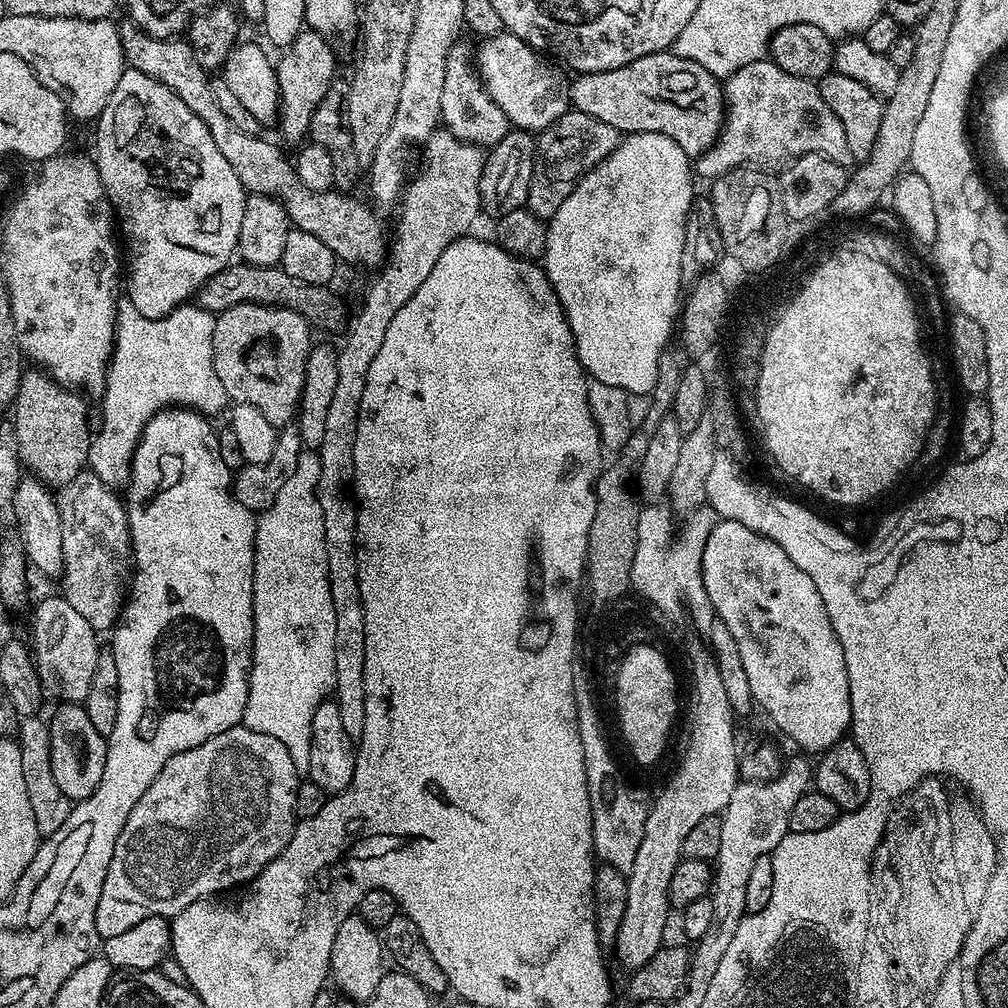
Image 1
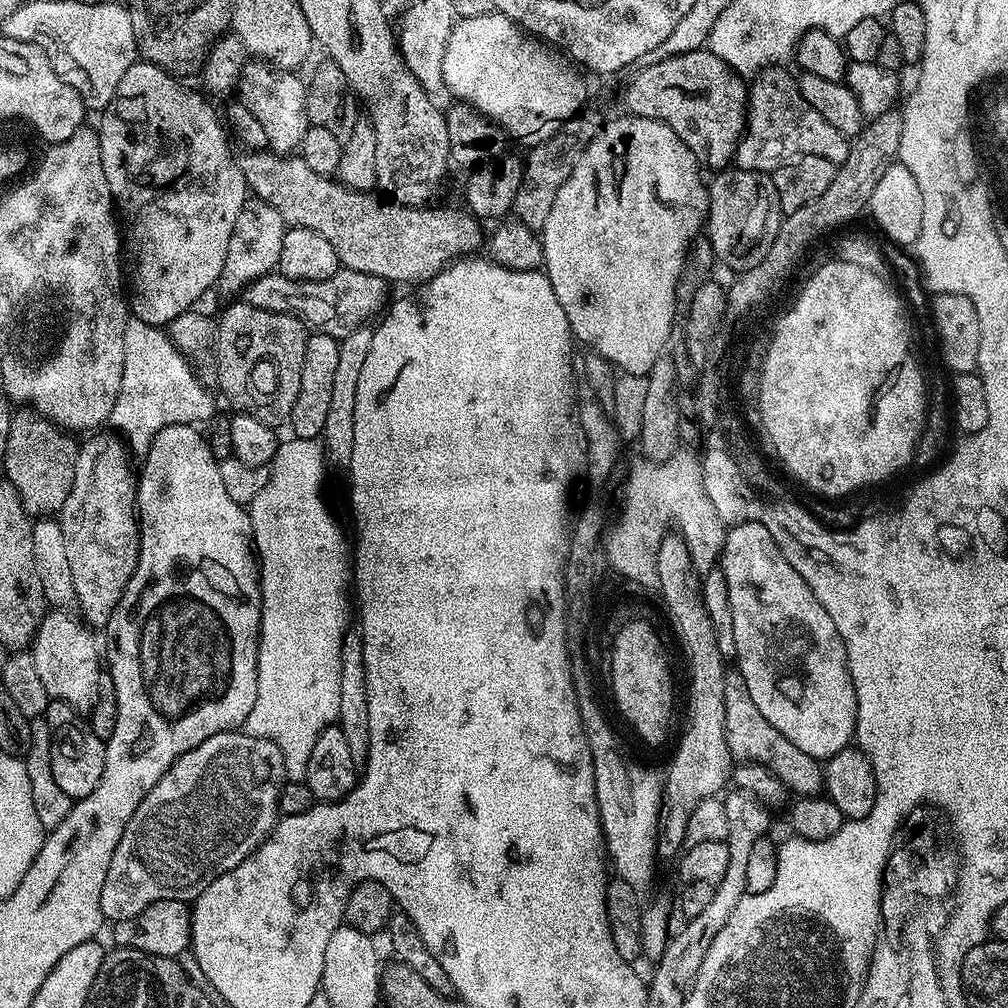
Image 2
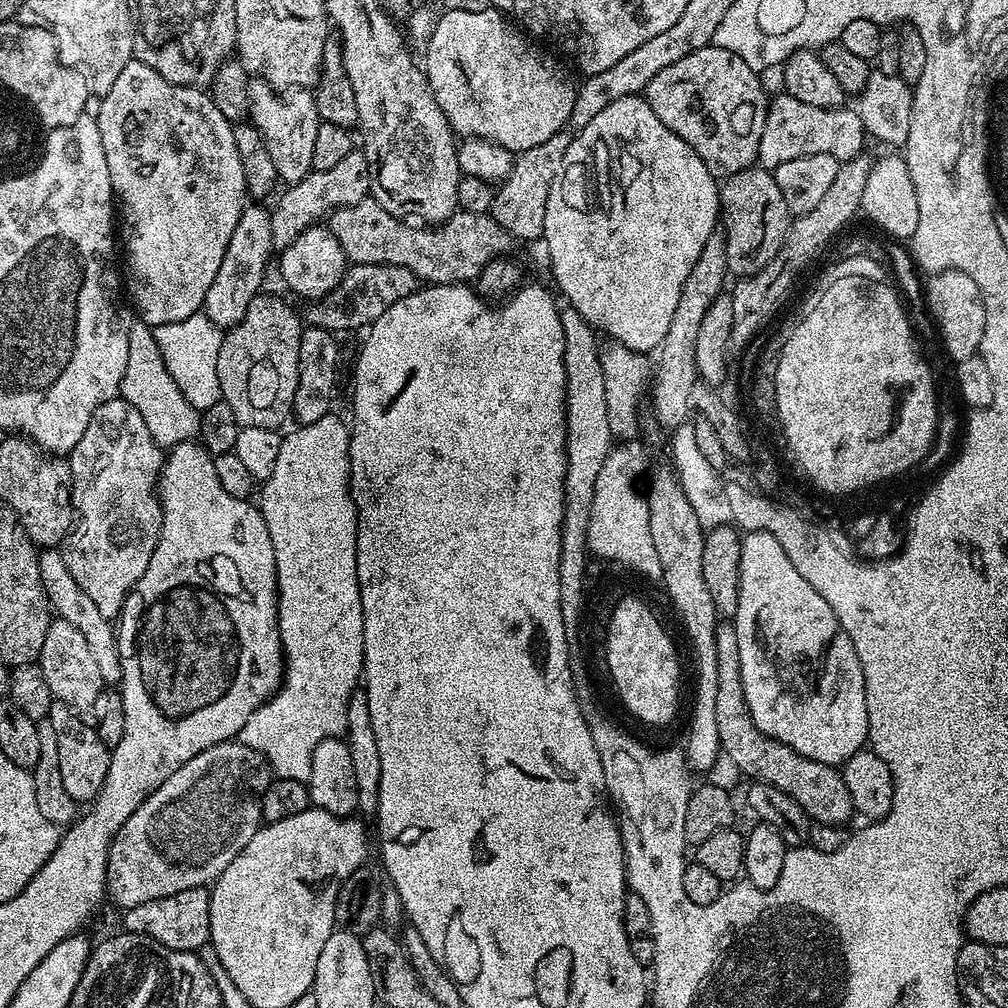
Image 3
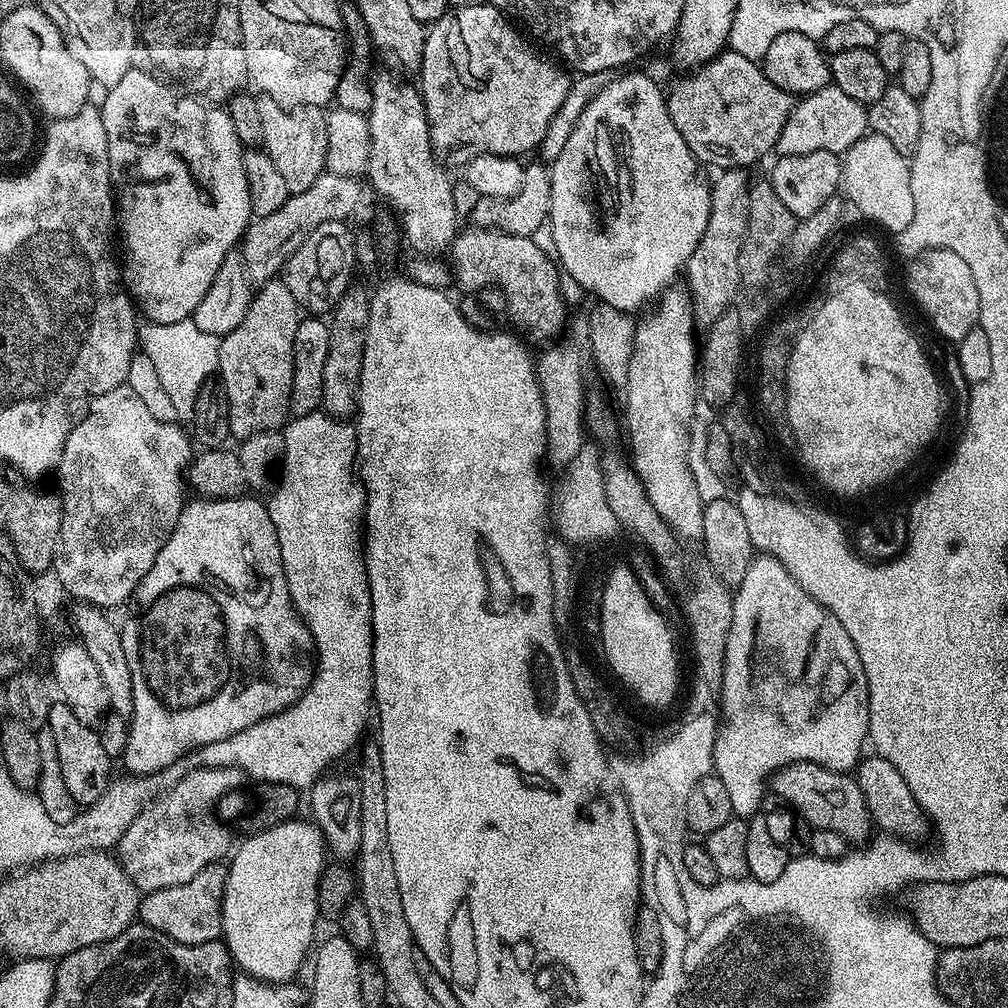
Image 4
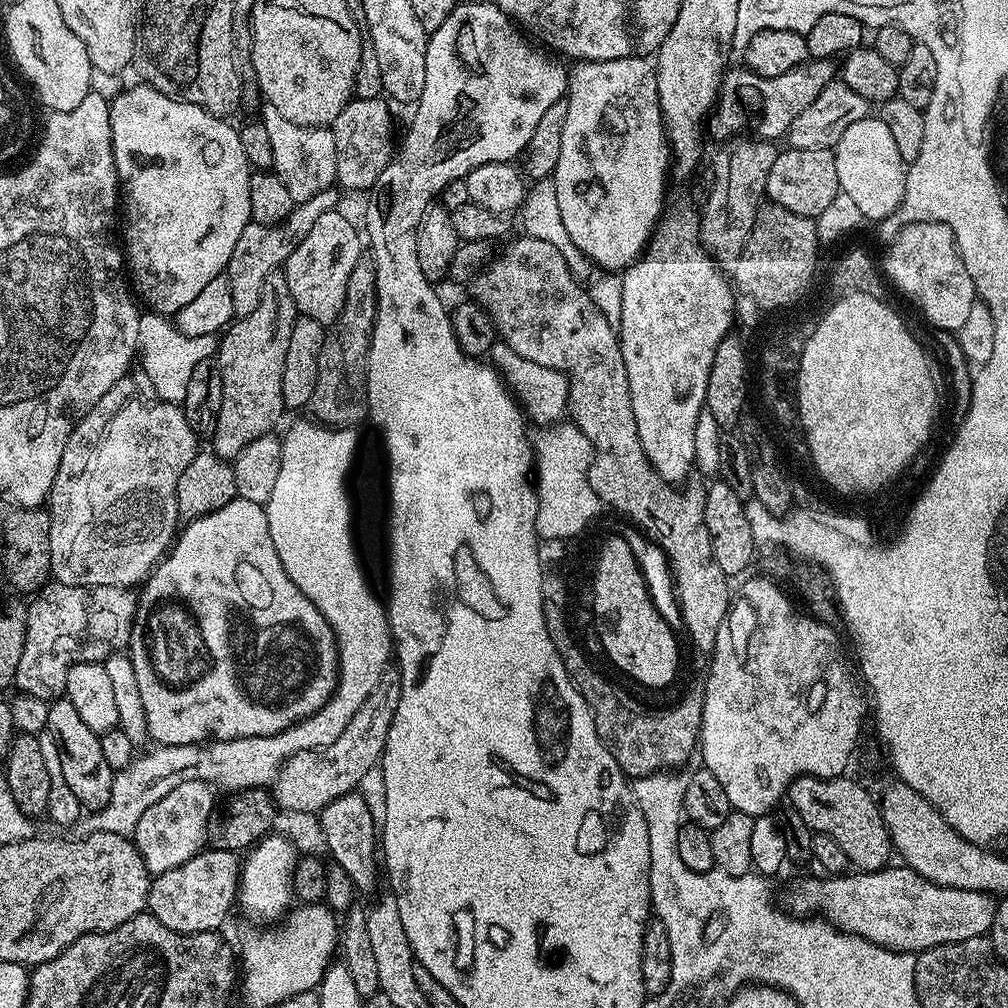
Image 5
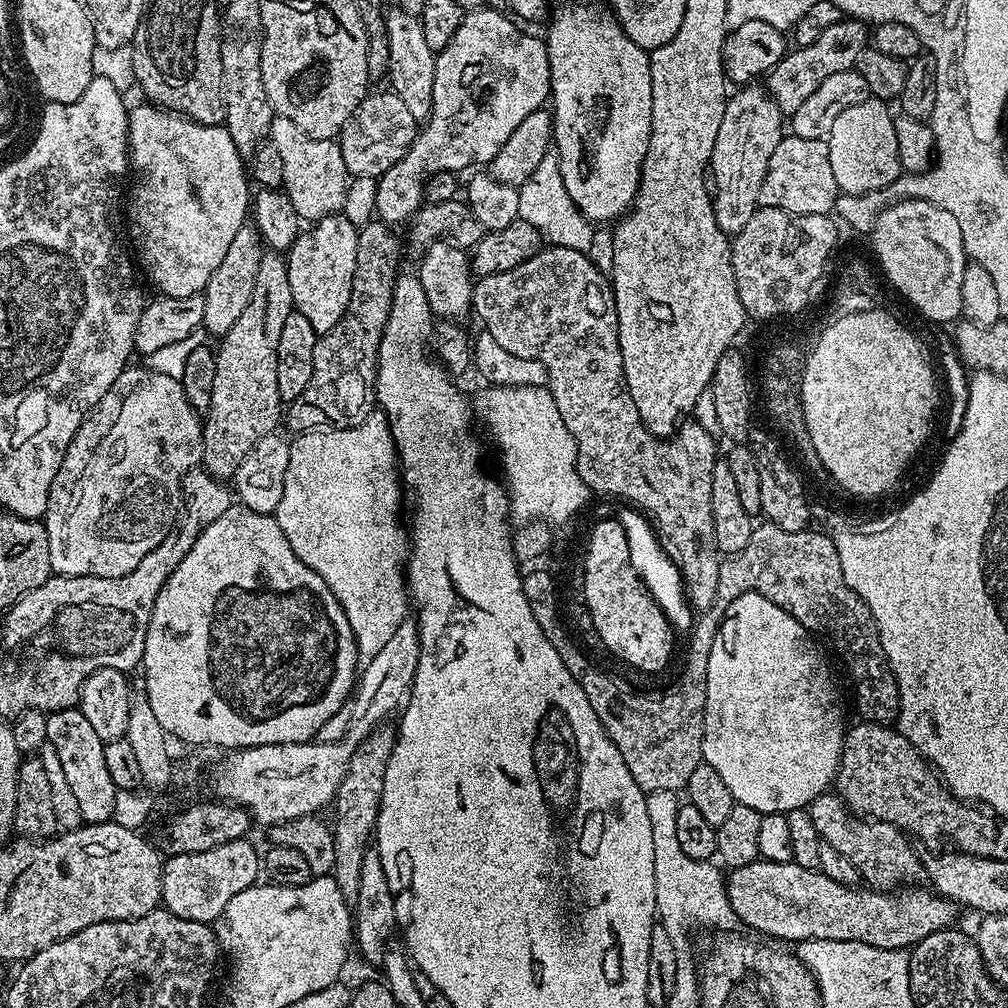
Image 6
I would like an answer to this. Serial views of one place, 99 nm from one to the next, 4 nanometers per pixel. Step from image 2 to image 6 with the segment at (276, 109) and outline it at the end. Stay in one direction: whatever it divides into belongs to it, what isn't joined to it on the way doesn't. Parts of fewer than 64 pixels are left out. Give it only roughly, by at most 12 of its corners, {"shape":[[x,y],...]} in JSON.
{"shape":[[273,115],[282,191],[301,221],[337,215],[350,177],[335,139]]}

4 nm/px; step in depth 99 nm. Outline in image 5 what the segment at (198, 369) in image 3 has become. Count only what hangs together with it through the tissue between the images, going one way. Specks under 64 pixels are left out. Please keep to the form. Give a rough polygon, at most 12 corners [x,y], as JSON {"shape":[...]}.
{"shape":[[146,312],[140,370],[163,403],[180,404],[194,367],[215,355],[210,335],[186,336]]}

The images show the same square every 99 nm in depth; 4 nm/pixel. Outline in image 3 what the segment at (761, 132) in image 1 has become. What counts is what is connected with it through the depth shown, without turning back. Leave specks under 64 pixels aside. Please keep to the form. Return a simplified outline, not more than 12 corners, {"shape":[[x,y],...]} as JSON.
{"shape":[[771,97],[759,167],[865,151],[855,107]]}

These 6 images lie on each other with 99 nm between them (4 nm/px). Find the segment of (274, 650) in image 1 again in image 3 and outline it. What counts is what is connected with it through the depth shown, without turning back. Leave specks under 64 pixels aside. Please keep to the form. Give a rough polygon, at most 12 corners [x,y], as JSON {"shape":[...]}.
{"shape":[[280,441],[258,507],[274,542],[280,689],[239,743],[282,780],[347,733],[364,670],[358,518]]}

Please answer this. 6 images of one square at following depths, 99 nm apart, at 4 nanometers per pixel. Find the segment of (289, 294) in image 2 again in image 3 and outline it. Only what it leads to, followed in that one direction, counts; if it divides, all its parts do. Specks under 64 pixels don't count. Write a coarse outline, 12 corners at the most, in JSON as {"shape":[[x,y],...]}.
{"shape":[[352,264],[307,323],[341,334],[367,329],[419,292],[406,266]]}

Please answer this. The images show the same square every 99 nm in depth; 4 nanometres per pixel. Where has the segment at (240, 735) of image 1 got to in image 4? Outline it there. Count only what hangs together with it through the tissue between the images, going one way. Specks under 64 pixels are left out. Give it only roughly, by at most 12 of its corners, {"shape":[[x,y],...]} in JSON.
{"shape":[[197,766],[118,845],[141,893],[229,855],[216,803],[245,780]]}

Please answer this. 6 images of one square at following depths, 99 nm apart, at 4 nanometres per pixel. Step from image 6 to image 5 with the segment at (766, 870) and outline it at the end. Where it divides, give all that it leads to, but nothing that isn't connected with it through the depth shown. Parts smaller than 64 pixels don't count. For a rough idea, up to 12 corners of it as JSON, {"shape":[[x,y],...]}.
{"shape":[[907,866],[804,880],[793,917],[815,914],[891,952],[992,931],[986,892]]}

